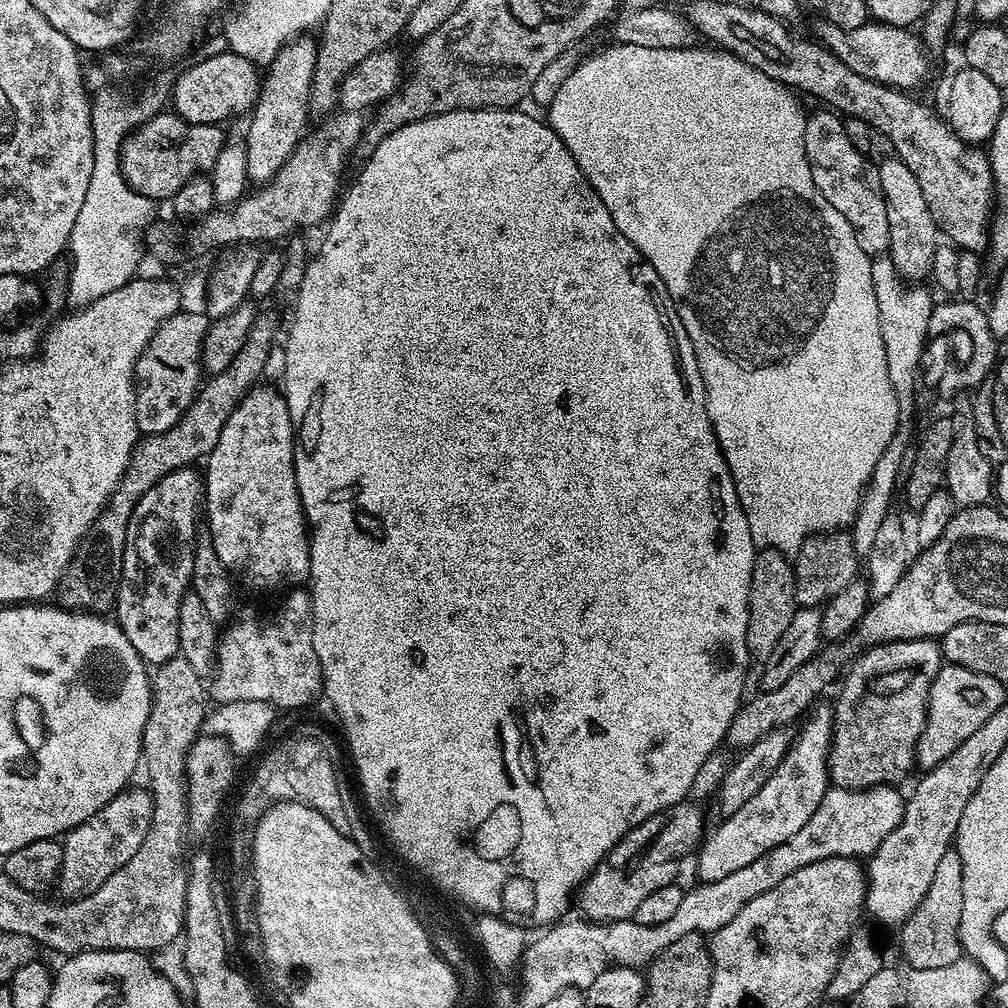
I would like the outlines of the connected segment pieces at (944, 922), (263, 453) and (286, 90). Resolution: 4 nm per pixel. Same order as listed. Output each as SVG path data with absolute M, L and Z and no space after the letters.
M949 846L946 854L938 862L934 869L934 879L922 902L910 914L910 918L899 925L900 932L900 956L905 960L908 968L918 970L942 970L942 966L950 966L962 959L960 946L960 923L962 922L962 858L956 853L955 847Z
M257 386L251 388L248 391L248 395L242 398L242 402L238 402L238 406L234 410L234 414L230 414L230 418L226 418L226 426L222 430L222 435L218 438L218 446L214 446L212 453L206 458L206 465L208 464L208 473L205 471L202 476L202 500L206 505L206 512L208 508L208 528L206 528L207 535L212 538L212 545L214 546L214 554L218 554L218 558L222 562L222 566L226 566L229 570L229 573L241 576L246 583L249 584L252 588L284 588L287 589L289 586L300 586L300 584L309 579L308 571L310 570L310 558L308 557L308 541L310 539L309 533L306 531L306 521L304 519L304 507L300 501L300 495L298 494L298 486L296 485L296 475L294 474L294 454L296 453L296 441L294 439L294 433L292 430L292 419L290 418L290 410L286 406L286 398L284 397L283 391L277 390L276 392L272 388L263 388L263 386Z
M306 34L295 37L280 50L275 58L269 61L261 81L259 98L250 113L250 126L244 138L247 174L249 181L255 185L262 186L272 180L305 135L306 120L310 117L313 72L316 69L319 48L317 39L310 37Z

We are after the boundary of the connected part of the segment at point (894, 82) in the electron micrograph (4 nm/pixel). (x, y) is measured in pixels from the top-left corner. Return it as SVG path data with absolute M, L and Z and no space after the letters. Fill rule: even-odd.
M823 18L817 20L815 39L846 62L854 74L862 74L862 78L870 78L887 88L916 90L912 88L918 87L928 74L929 53L921 37L907 27L869 22L858 26L858 30L842 30L834 26L834 22Z

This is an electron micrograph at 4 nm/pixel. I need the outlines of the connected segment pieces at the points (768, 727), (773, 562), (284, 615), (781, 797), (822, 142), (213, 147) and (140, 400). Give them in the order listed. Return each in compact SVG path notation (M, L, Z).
M835 647L826 648L812 659L807 660L802 666L798 666L798 670L794 670L794 674L790 674L790 678L786 678L786 682L782 682L782 686L769 692L757 691L758 694L753 700L745 699L741 703L740 709L734 714L734 722L730 722L728 727L727 747L736 748L735 750L746 749L754 742L758 742L758 738L770 734L775 728L787 729L791 720L799 721L836 676L836 667L839 666L840 660L836 657L835 650L832 649Z
M762 548L756 553L748 595L748 625L746 646L749 657L762 662L778 646L778 638L790 626L798 605L796 603L796 569L787 555L773 548Z
M292 590L287 593L288 597L273 610L269 616L244 616L241 620L236 620L228 629L219 633L216 641L216 651L214 653L214 677L216 681L210 684L210 692L217 697L215 698L220 702L238 702L239 700L249 700L250 702L266 702L275 706L277 709L283 708L304 708L307 704L312 704L316 699L321 699L324 690L324 675L320 669L318 662L318 654L314 650L314 638L312 637L312 597L307 591Z
M829 705L819 706L813 707L808 720L799 725L800 732L795 733L790 750L764 786L734 814L725 817L714 834L709 833L699 845L695 860L697 879L701 883L726 878L750 865L774 846L793 837L809 820L830 784L827 756L832 743L833 709Z
M809 111L804 121L806 158L814 186L818 186L822 198L826 198L826 202L830 202L830 206L850 222L858 238L858 246L862 246L864 252L887 253L890 231L877 165L868 161L869 157L857 150L850 138L846 138L843 119L835 111L820 111L824 112Z
M161 110L125 137L124 144L120 148L120 168L123 170L123 177L136 193L144 197L150 197L156 202L171 201L172 197L178 194L178 190L182 190L182 186L186 186L186 182L193 176L211 173L219 152L226 145L224 130L218 124L186 122L171 110Z
M181 310L166 318L144 347L136 363L136 426L144 436L161 436L186 414L202 387L202 353L210 331L210 320L203 311Z

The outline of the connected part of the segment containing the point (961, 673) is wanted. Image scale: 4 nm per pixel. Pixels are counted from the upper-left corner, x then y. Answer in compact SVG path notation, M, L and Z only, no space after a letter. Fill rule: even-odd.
M957 664L941 666L928 690L928 717L916 743L916 764L922 766L921 769L930 770L954 754L954 750L958 750L958 746L962 746L962 742L966 742L966 738L970 738L994 710L1005 707L1004 696L1006 689L1002 682L990 678L990 674Z

